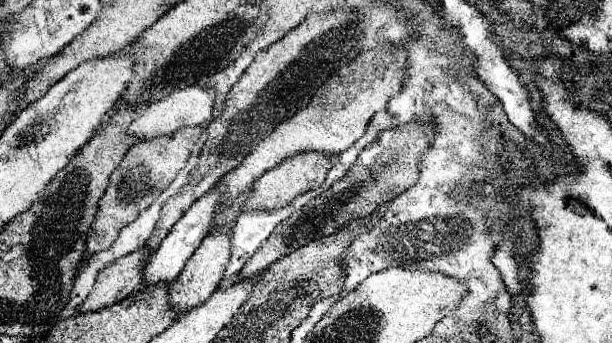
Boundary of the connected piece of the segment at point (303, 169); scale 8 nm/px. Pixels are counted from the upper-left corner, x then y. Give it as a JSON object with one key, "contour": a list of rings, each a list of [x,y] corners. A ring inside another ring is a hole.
{"contour":[[[300,152],[300,154],[294,154],[294,156],[286,158],[284,162],[280,162],[272,170],[264,172],[256,180],[254,190],[250,194],[248,210],[266,210],[266,208],[272,208],[272,206],[284,206],[286,202],[290,202],[298,194],[304,194],[308,190],[318,188],[324,182],[326,172],[336,162],[338,162],[338,156],[334,156],[334,154],[322,154],[322,152]]]}

